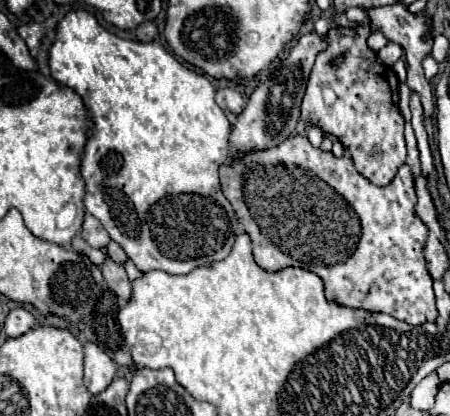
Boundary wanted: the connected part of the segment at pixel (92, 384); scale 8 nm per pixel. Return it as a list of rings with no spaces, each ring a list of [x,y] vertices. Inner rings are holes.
[[[84,345],[84,383],[92,395],[104,391],[116,377],[116,363],[96,345]]]

